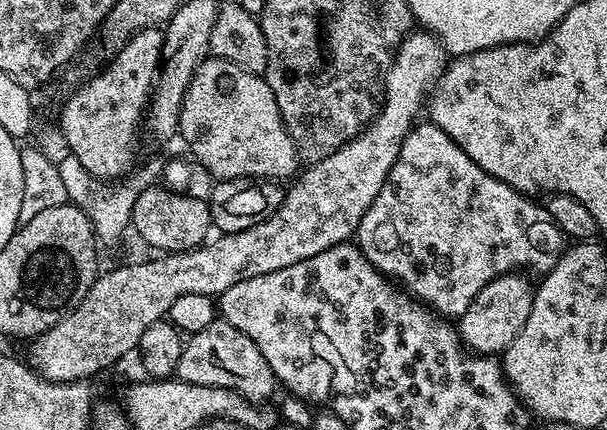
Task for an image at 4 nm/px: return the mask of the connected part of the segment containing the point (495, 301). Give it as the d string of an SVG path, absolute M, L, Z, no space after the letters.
M522 272L501 274L480 288L478 295L471 300L470 307L456 322L456 329L462 335L463 343L471 351L498 356L510 347L512 340L516 340L520 328L524 328L524 320L528 320L528 312L532 312L535 287L532 282L530 286L526 278L529 277Z

